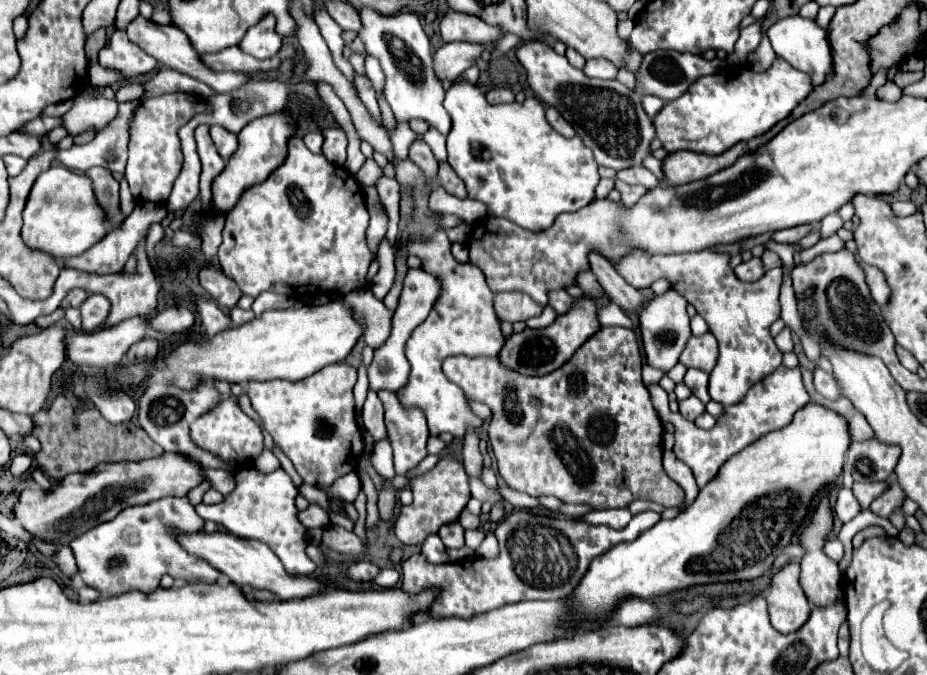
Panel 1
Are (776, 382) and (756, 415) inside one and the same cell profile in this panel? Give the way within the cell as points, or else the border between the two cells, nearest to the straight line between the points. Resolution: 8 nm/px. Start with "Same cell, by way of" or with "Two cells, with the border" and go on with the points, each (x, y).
Same cell, by way of (782, 388)

